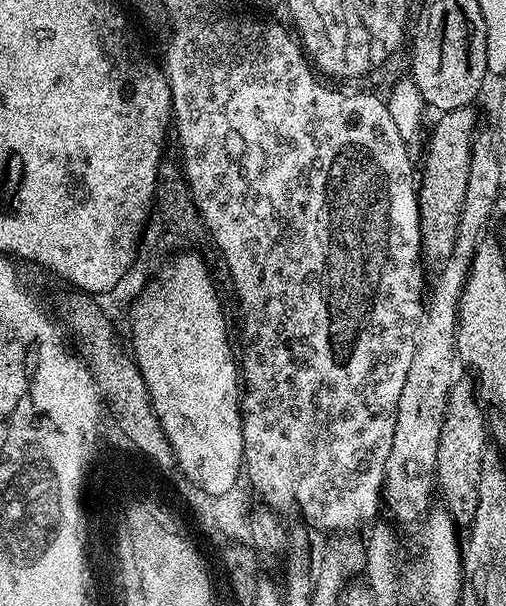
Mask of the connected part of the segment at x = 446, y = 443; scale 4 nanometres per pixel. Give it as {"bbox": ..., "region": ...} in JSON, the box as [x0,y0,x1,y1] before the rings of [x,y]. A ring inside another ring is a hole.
{"bbox":[436,378,490,529],"region":[[[457,378],[446,405],[446,417],[442,425],[442,437],[436,462],[436,485],[444,497],[443,506],[454,522],[468,529],[478,508],[478,481],[481,480],[483,457],[490,443],[490,423],[484,420],[484,411],[480,408],[477,388],[471,378]],[[476,395],[477,399],[476,400]],[[480,402],[480,403],[479,403]]]}

